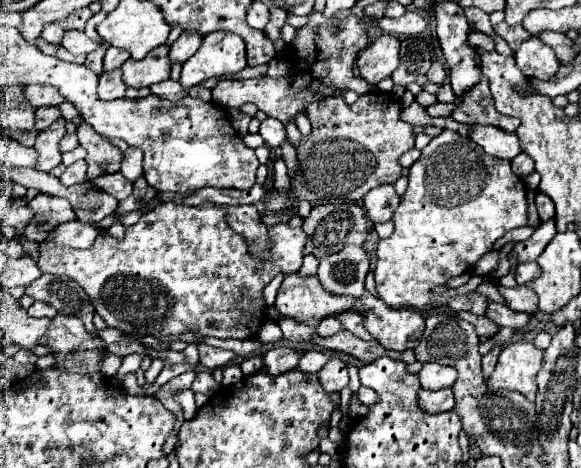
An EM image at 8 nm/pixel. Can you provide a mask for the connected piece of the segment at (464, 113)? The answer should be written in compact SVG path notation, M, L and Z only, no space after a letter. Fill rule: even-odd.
M482 78L478 86L474 86L468 94L464 94L462 100L454 102L456 108L452 112L452 118L456 122L466 122L466 124L492 124L496 128L514 132L520 126L520 120L514 116L504 116L496 112L490 90L488 90L488 80Z

